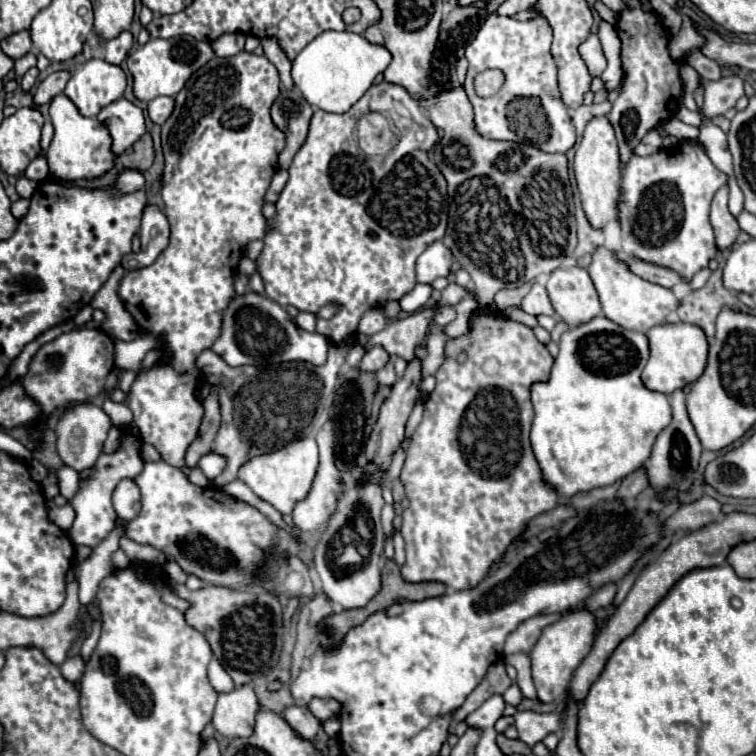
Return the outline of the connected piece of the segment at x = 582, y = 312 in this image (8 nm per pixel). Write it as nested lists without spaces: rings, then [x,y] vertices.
[[[558,268],[546,284],[556,314],[568,324],[578,326],[602,314],[596,288],[584,268]]]

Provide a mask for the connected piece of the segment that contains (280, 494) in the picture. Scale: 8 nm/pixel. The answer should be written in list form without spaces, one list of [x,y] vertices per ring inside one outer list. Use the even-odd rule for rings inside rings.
[[[302,438],[296,442],[290,442],[282,450],[276,450],[272,454],[262,454],[246,462],[238,478],[252,488],[252,492],[270,502],[282,516],[292,514],[296,502],[304,500],[308,496],[308,490],[312,488],[312,478],[316,476],[316,466],[318,466],[318,446],[314,438]]]

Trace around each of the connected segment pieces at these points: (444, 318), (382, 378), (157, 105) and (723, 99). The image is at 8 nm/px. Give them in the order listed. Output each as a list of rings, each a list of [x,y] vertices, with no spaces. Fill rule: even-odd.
[[[442,306],[442,308],[438,308],[438,312],[436,312],[436,316],[434,316],[434,324],[438,324],[440,328],[444,328],[444,326],[448,326],[454,318],[456,318],[456,310],[454,310],[452,306]]]
[[[388,362],[378,374],[378,382],[380,384],[384,384],[384,386],[392,386],[394,382],[396,382],[396,372],[394,372],[394,364],[392,362]]]
[[[158,96],[148,104],[148,116],[152,118],[154,124],[164,124],[170,114],[172,114],[172,106],[174,106],[174,98],[170,96]]]
[[[724,76],[716,82],[704,82],[704,88],[706,94],[702,110],[708,118],[714,118],[734,108],[736,100],[744,96],[744,80],[740,76]]]

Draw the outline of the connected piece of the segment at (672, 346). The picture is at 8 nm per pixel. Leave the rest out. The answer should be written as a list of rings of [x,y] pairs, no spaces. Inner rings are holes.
[[[668,322],[664,326],[650,328],[646,334],[650,340],[650,360],[642,372],[642,382],[646,388],[672,394],[688,384],[694,384],[700,374],[704,374],[708,362],[708,342],[700,326],[692,326],[688,322]]]

